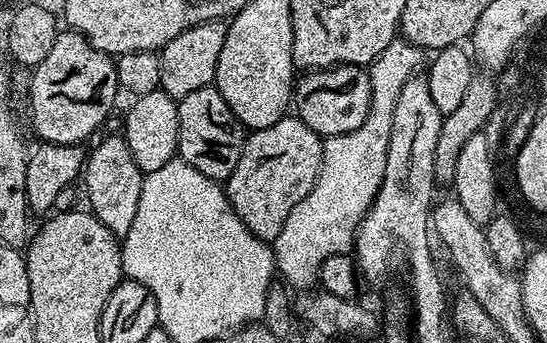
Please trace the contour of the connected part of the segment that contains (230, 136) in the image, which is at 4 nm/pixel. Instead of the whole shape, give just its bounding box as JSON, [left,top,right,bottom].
[178,85,245,184]

